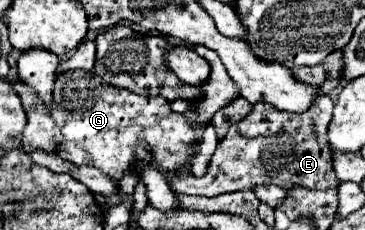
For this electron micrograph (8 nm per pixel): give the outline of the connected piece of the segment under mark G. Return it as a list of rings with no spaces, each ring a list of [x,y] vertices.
[[[74,69],[58,75],[52,93],[52,105],[36,97],[34,91],[18,91],[18,97],[28,117],[22,151],[30,153],[32,149],[40,149],[46,153],[56,153],[76,165],[92,165],[114,181],[120,181],[124,171],[132,167],[134,143],[138,139],[150,141],[152,157],[166,171],[176,171],[176,167],[184,165],[196,147],[196,143],[184,143],[194,141],[194,127],[188,123],[186,115],[174,113],[166,99],[148,99],[132,91],[112,87],[104,83],[94,71]]]

